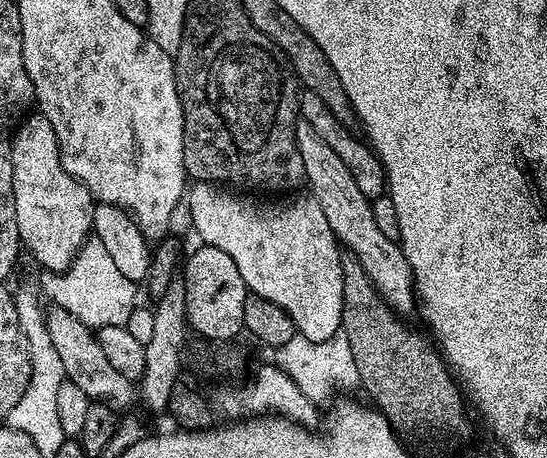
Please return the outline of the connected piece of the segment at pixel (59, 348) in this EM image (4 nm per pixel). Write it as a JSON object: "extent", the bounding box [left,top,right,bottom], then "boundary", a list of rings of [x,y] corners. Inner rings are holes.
{"extent":[43,307,135,411],"boundary":[[[53,307],[50,310],[44,314],[43,329],[49,332],[52,352],[63,359],[66,378],[73,381],[89,397],[90,402],[108,405],[114,411],[127,408],[133,397],[135,401],[134,382],[128,381],[119,375],[119,371],[115,371],[115,367],[111,367],[107,355],[103,355],[103,347],[99,347],[96,332],[65,309]]]}

